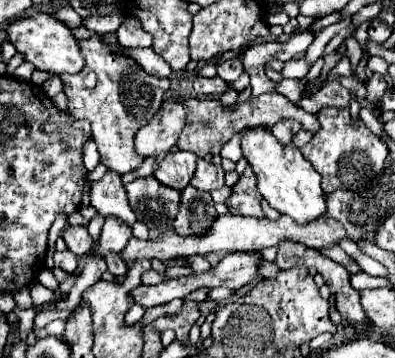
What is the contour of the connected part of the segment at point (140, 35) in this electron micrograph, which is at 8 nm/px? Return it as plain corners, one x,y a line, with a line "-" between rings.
124,17
124,23
116,31
118,43
122,47
152,47
152,35
148,35
136,17

